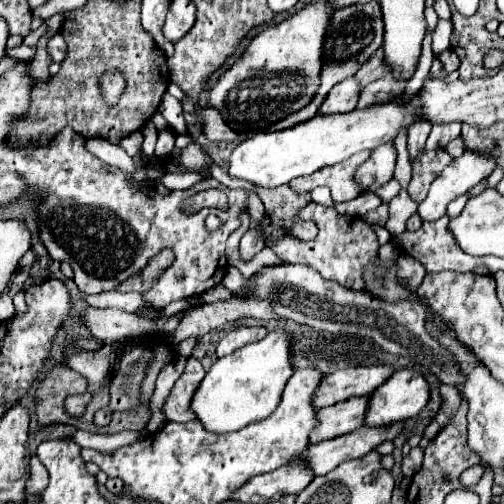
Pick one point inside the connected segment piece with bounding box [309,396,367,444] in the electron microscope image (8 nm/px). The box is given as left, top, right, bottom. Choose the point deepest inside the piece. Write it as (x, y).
(333, 421)

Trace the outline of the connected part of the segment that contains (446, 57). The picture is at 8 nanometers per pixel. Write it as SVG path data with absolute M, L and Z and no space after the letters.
M443 52L443 54L439 54L439 60L443 64L445 74L451 74L453 70L459 68L459 58L455 56L455 52Z

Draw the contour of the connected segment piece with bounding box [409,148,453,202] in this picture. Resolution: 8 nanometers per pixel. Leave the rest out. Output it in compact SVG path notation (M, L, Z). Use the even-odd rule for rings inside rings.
M423 150L421 156L417 156L411 164L413 164L413 178L409 184L409 196L415 202L423 202L431 182L439 176L439 172L443 172L443 168L447 164L451 164L453 158L443 150Z

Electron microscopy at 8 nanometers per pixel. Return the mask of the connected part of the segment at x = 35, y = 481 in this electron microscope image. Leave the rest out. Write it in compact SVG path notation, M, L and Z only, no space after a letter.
M33 456L31 458L31 476L27 480L27 492L29 494L41 492L47 486L47 480L49 480L49 474L47 474L45 466L39 462L37 456Z

